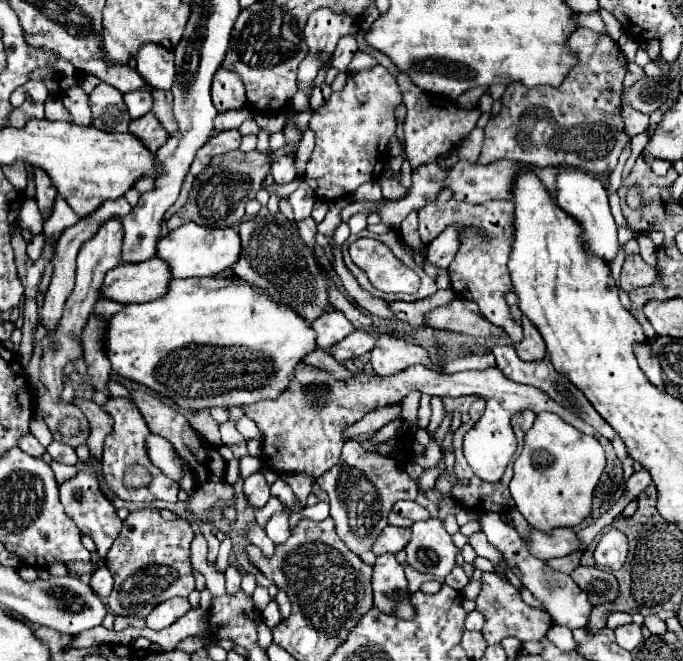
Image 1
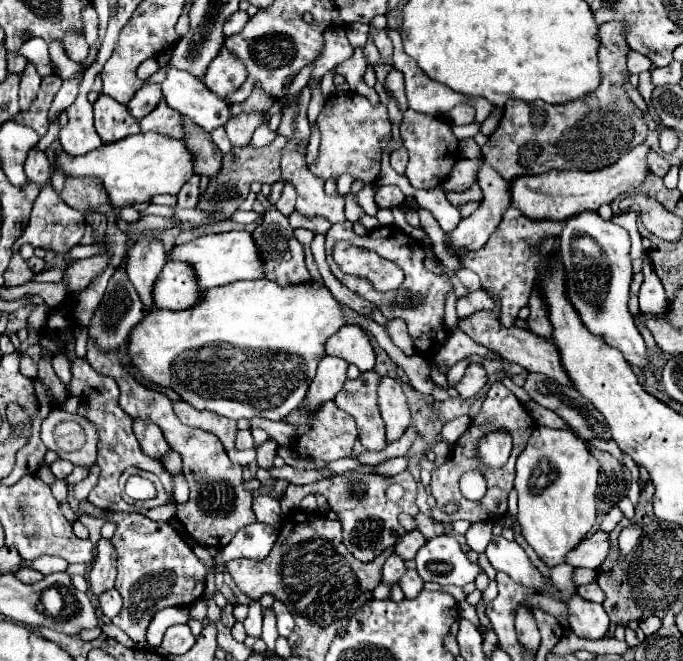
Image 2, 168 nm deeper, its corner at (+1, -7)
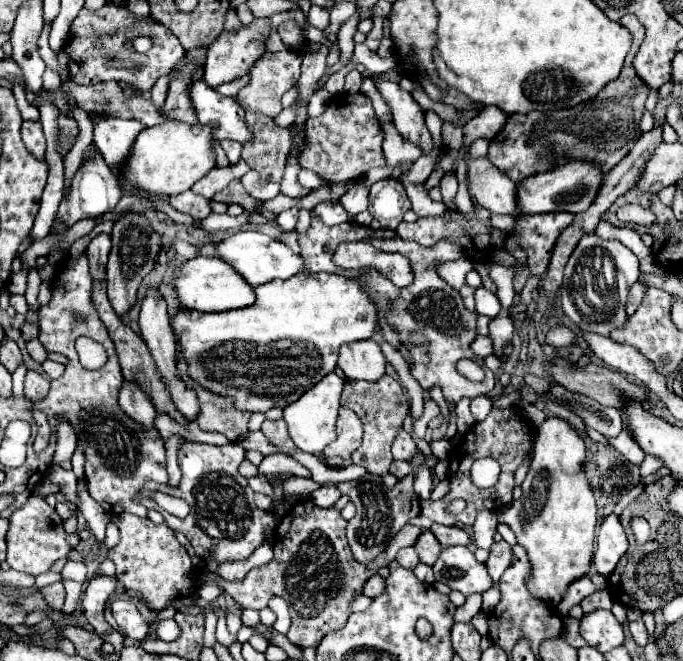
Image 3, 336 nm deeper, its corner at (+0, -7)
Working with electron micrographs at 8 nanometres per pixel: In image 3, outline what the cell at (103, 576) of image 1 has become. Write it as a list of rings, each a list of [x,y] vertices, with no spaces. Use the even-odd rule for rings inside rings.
[[[114,600],[112,604],[112,614],[116,622],[126,630],[132,638],[144,638],[148,632],[148,622],[142,618],[142,614],[136,610],[136,606],[128,600]]]

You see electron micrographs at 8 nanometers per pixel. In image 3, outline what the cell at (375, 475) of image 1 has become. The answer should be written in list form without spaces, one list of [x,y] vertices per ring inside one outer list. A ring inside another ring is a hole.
[[[408,474],[404,480],[398,480],[394,490],[388,490],[382,486],[380,478],[368,478],[368,480],[352,480],[352,482],[340,482],[338,490],[342,496],[348,496],[352,504],[356,506],[356,516],[348,522],[348,544],[354,554],[354,558],[362,564],[370,564],[380,552],[386,550],[390,540],[396,536],[396,532],[420,512],[420,500],[414,494],[414,476]]]

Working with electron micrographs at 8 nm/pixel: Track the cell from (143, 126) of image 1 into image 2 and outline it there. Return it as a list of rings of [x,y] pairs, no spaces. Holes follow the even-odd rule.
[[[165,100],[159,102],[159,106],[145,118],[139,120],[141,132],[161,132],[165,136],[183,138],[185,128],[181,124],[181,114],[165,104]]]

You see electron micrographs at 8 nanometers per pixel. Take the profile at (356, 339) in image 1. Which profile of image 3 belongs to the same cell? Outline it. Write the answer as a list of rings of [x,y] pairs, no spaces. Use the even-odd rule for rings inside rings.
[[[330,372],[316,386],[312,386],[302,398],[298,398],[294,404],[286,406],[284,420],[288,424],[288,434],[302,452],[318,454],[324,450],[326,444],[330,444],[330,440],[334,440],[336,416],[338,416],[338,408],[340,408],[338,400],[340,400],[342,388],[344,388],[344,380],[338,374]]]

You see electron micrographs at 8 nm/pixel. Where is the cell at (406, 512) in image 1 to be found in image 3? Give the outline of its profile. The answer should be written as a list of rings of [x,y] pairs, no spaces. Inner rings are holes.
[[[432,524],[432,534],[436,536],[436,540],[442,546],[454,546],[454,544],[462,544],[468,546],[470,544],[470,536],[456,526],[442,526],[442,524]]]

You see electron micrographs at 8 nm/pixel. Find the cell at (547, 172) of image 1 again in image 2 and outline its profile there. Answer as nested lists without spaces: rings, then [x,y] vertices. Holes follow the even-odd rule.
[[[641,144],[629,150],[609,168],[603,168],[597,172],[551,170],[541,176],[519,176],[511,180],[511,206],[519,208],[523,214],[527,214],[533,220],[551,218],[551,220],[561,220],[561,222],[567,220],[569,216],[577,216],[577,212],[597,210],[601,204],[609,204],[623,194],[635,192],[645,182],[647,174],[651,172],[647,164],[649,150],[651,150],[649,144]]]

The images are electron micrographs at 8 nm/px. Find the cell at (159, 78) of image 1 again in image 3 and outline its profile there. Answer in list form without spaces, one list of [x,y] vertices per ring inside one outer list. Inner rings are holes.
[[[204,80],[190,82],[188,98],[200,124],[218,124],[212,132],[216,140],[228,138],[240,144],[250,140],[250,130],[246,128],[242,106],[234,98],[218,94]]]

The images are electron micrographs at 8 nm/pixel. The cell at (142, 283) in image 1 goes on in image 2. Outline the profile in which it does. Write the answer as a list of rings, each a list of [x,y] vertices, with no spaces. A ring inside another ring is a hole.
[[[167,262],[153,288],[153,300],[157,308],[185,310],[197,304],[201,290],[203,288],[197,284],[197,276],[193,276],[193,268],[189,268],[189,264]]]

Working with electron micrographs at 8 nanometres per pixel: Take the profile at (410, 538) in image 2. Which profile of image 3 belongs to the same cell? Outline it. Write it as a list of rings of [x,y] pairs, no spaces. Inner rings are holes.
[[[426,530],[426,532],[422,532],[420,536],[418,536],[418,540],[416,540],[416,544],[414,544],[414,550],[418,552],[418,558],[420,558],[420,562],[424,562],[424,564],[434,564],[434,560],[438,558],[438,552],[442,550],[442,546],[438,544],[438,540],[434,538],[434,534],[430,532],[430,530]]]

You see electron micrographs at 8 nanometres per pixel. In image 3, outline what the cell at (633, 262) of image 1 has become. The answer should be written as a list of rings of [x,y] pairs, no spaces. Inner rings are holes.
[[[636,282],[632,288],[630,288],[630,294],[628,294],[628,304],[626,304],[626,312],[628,316],[636,312],[636,308],[642,304],[644,300],[644,294],[646,294],[646,286],[642,282]]]

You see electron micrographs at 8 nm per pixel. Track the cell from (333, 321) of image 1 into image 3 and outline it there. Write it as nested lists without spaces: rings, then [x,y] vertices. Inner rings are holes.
[[[358,340],[340,348],[338,366],[350,380],[378,380],[384,374],[386,358],[376,342]]]

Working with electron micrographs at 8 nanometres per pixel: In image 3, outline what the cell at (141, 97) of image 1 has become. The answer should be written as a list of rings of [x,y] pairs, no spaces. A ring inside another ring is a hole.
[[[162,76],[162,78],[158,78],[158,82],[152,86],[152,90],[150,90],[150,102],[154,104],[154,106],[162,106],[164,104],[164,100],[166,100],[166,92],[168,92],[168,76]]]

